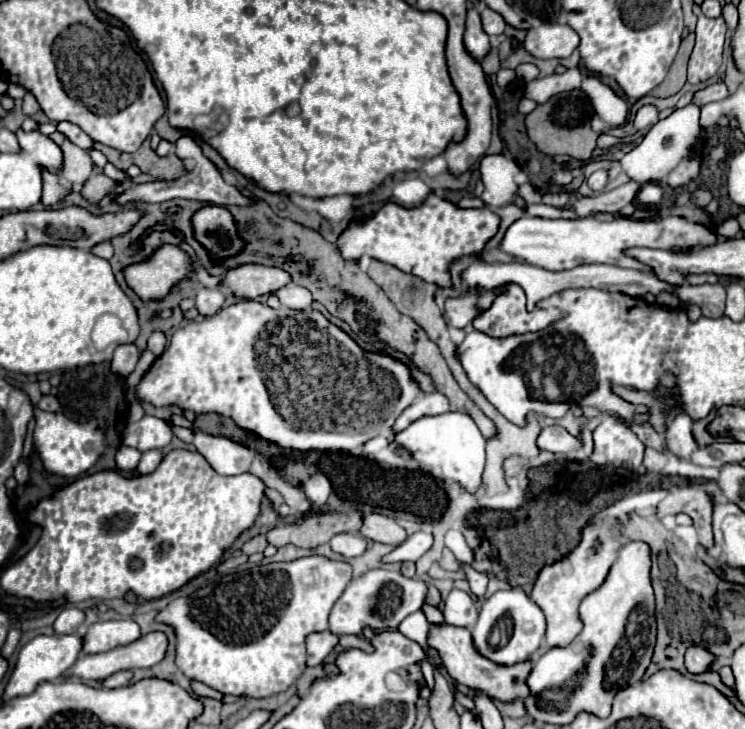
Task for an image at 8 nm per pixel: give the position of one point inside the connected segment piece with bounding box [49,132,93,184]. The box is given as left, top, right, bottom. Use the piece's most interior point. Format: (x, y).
(77, 165)

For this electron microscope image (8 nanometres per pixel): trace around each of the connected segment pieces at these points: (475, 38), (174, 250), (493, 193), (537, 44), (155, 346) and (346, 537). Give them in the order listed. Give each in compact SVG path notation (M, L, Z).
M475 8L467 12L467 30L465 30L465 46L473 58L481 58L489 52L489 36L481 28L481 16Z
M163 244L147 260L125 266L123 278L143 302L157 302L169 296L171 288L187 280L191 272L189 256L175 244Z
M487 154L481 158L479 172L485 184L481 200L487 206L503 206L513 200L517 194L515 176L519 172L513 158L507 158L505 154Z
M539 24L527 32L523 46L535 58L569 58L579 48L579 34L569 24Z
M153 332L151 334L151 338L149 338L149 342L147 342L147 348L155 354L155 356L159 356L159 354L163 354L163 350L165 350L165 334L163 332Z
M343 532L343 534L337 534L331 538L331 548L333 552L337 554L343 554L345 558L355 558L355 556L361 556L367 548L367 540L359 534L353 534L353 532Z

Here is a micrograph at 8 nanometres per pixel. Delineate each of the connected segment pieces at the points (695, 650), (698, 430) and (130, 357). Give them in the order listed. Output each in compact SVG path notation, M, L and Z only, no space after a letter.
M691 646L691 650L687 650L687 654L685 654L685 666L691 674L707 672L709 666L713 664L713 660L715 660L715 654L711 654L703 646Z
M709 416L693 422L693 438L697 440L697 444L699 444L699 446L707 446L707 444L711 442L711 436L705 432L707 422L711 422L711 418L709 418Z
M123 344L115 350L113 360L111 360L111 370L123 378L127 378L139 360L139 350L135 344Z

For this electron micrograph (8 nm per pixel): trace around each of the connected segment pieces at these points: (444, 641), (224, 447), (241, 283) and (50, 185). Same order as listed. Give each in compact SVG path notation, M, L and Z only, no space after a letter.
M447 624L443 628L431 626L429 646L439 652L439 656L445 662L445 668L447 668L449 676L453 680L457 680L459 684L469 686L469 688L485 694L487 698L499 700L499 702L515 702L515 700L525 700L529 696L527 676L531 674L531 666L533 666L531 660L523 660L523 662L513 664L513 666L499 666L499 664L491 662L489 658L479 654L479 650L473 644L473 638L471 638L469 630L447 626Z
M173 428L173 432L183 442L195 444L197 450L205 456L205 460L213 466L213 470L223 476L235 476L247 472L255 455L254 450L223 436L211 436L203 432L193 434L187 428Z
M241 264L223 274L219 286L229 288L237 298L255 300L263 294L273 294L281 286L285 286L291 278L287 278L285 270L263 266L263 264Z
M43 168L43 198L41 202L45 206L57 206L61 200L65 200L73 190L67 188L65 184L61 184L61 178L57 172Z

